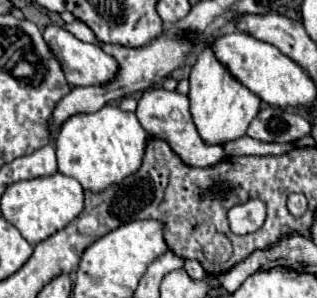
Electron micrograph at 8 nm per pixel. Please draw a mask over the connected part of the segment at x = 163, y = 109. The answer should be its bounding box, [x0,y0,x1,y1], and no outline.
[135,88,225,168]

